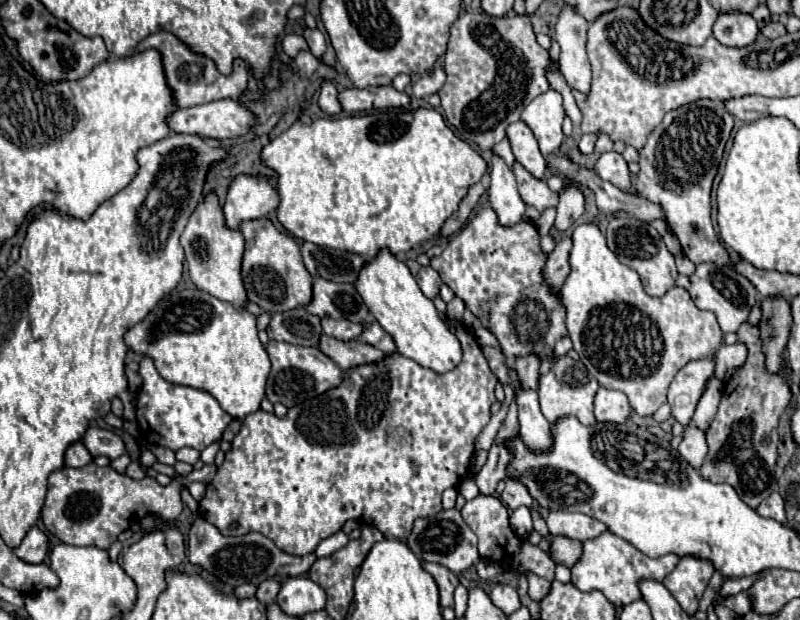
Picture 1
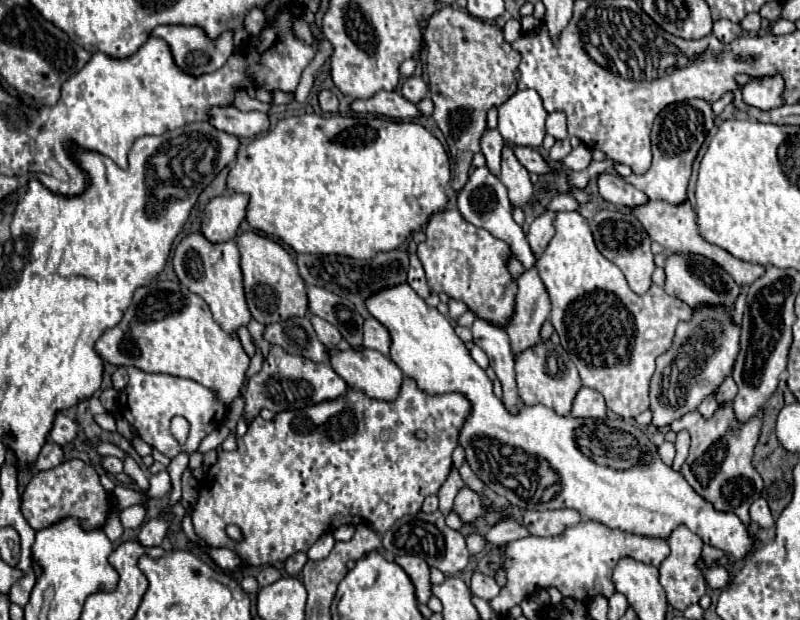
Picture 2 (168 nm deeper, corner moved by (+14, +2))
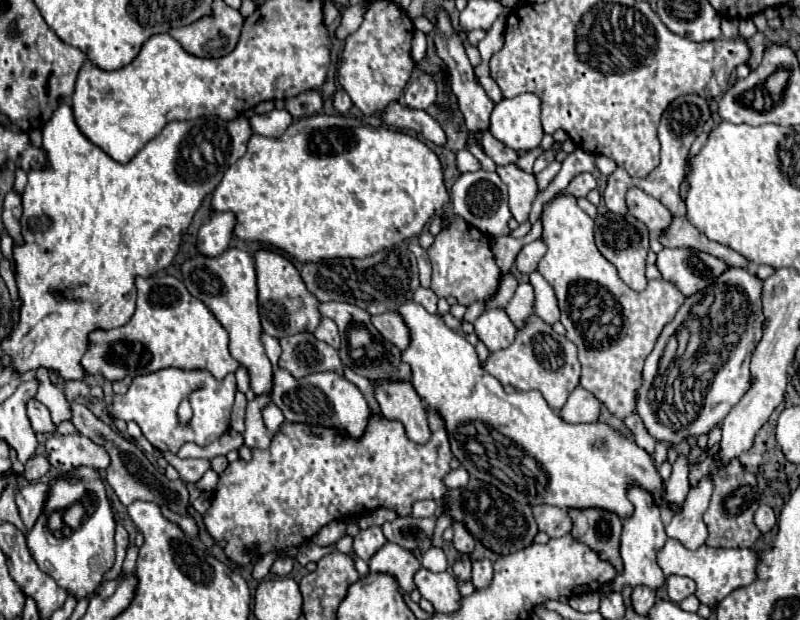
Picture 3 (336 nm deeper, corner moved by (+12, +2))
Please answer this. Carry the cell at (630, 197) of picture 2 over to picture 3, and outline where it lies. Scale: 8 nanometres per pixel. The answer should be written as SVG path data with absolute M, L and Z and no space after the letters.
M631 187L627 191L627 209L633 217L637 217L647 225L653 237L657 237L671 223L669 209L663 207L655 197L643 193L637 187Z

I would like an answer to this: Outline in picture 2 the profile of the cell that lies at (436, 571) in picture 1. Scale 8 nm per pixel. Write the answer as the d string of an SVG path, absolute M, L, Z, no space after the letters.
M401 555L393 559L411 579L415 587L415 599L417 603L427 603L431 597L431 581L429 581L429 565L423 559L417 559L413 555Z

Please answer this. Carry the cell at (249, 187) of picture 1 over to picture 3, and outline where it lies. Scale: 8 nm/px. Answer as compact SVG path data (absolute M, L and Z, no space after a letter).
M215 211L211 213L209 221L201 225L199 235L197 235L197 249L203 255L221 255L231 241L235 229L235 215L225 213L225 211Z

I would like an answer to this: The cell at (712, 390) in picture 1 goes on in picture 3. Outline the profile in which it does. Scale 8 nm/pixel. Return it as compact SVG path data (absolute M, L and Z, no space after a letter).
M679 455L673 463L673 473L667 481L667 501L669 503L683 503L689 493L689 469L687 469L687 457Z

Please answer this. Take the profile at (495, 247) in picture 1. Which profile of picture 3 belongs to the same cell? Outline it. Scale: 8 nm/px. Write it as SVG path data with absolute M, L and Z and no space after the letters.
M441 215L445 227L435 237L433 245L427 249L431 265L433 265L433 279L431 289L437 297L455 297L461 305L471 305L475 301L489 301L497 295L501 283L501 271L495 263L489 239L465 219L457 215Z

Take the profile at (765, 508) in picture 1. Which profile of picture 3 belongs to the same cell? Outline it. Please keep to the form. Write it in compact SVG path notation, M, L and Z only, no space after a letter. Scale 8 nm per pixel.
M759 505L759 509L755 511L755 525L761 533L767 533L775 527L777 523L777 517L773 513L773 509L769 505Z

